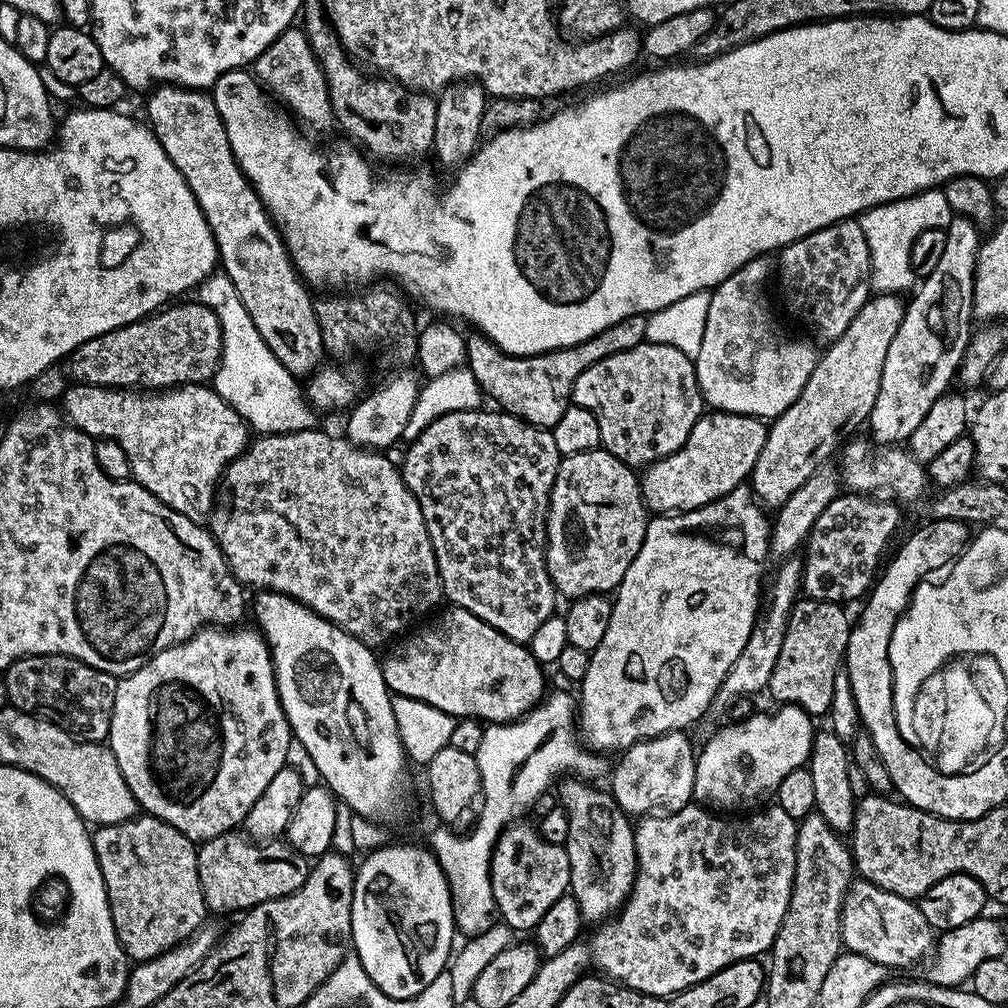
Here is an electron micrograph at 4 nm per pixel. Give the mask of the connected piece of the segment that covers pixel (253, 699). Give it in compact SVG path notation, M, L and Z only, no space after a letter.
M220 626L201 628L186 642L175 644L172 648L162 650L162 654L150 658L150 662L146 662L129 676L123 677L116 686L114 710L106 744L112 749L114 758L118 762L118 770L122 770L122 778L126 778L126 786L130 786L137 805L147 815L157 816L159 820L174 826L185 838L193 842L209 840L243 825L246 814L254 806L254 802L258 802L258 794L262 794L262 790L270 786L270 778L274 778L278 770L286 767L286 750L290 750L290 742L294 738L292 728L288 725L288 719L282 710L282 702L278 698L272 650L264 640L263 632L255 627L252 627L253 629L240 627L244 626L236 626L231 630L225 630Z

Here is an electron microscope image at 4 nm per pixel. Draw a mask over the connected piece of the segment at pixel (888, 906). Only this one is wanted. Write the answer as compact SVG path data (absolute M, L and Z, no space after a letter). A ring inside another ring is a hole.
M863 878L853 879L844 899L842 938L847 951L862 954L890 970L923 961L934 948L934 929L926 922L919 903L890 894Z

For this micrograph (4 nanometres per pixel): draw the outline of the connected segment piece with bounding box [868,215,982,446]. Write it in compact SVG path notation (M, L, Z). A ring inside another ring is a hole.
M953 215L945 228L946 245L942 257L932 274L923 277L914 298L909 299L904 318L886 354L878 397L868 419L871 439L880 446L896 446L905 443L915 427L922 422L938 397L947 393L950 382L957 377L974 330L973 280L976 277L977 254L980 252L982 235L979 227L965 216Z

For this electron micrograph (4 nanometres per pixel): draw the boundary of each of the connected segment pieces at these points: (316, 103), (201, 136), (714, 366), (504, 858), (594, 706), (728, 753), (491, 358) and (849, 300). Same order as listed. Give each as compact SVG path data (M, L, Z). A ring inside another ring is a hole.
M290 27L278 38L274 38L274 42L270 42L270 46L266 46L266 50L262 50L262 54L254 61L254 75L261 85L309 133L328 132L334 128L334 113L332 111L332 99L328 93L328 80L324 76L322 66L310 46L303 27Z
M179 84L153 87L147 96L146 123L170 162L178 166L178 174L186 178L186 186L190 186L214 234L219 267L234 282L234 290L238 290L242 306L254 318L258 334L291 376L311 377L326 356L313 293L293 266L284 237L259 194L238 166L218 106L207 91L181 88Z
M757 258L746 262L730 278L711 289L710 314L706 314L706 330L702 330L702 350L694 358L696 377L704 403L709 409L733 412L743 416L775 418L784 413L796 401L806 386L818 359L815 343L791 340L780 332L780 324L772 313L768 301L768 279L773 279L774 264L768 258Z
M535 827L520 828L513 836L505 835L500 843L492 850L492 889L496 899L496 911L499 919L504 920L512 928L524 932L535 929L536 924L569 891L570 882L570 858L562 844L551 844L540 836Z
M741 486L730 490L726 495L718 497L716 500L710 501L706 506L695 508L689 512L677 512L675 514L656 514L648 521L648 529L644 535L642 546L638 550L638 554L634 558L634 562L630 562L630 570L626 570L626 578L622 578L622 582L614 590L614 599L612 600L612 613L610 614L610 626L606 626L606 635L603 636L602 642L598 642L598 646L590 653L590 666L586 670L586 678L579 681L578 688L578 732L589 749L597 754L609 754L608 752L616 752L615 754L623 753L630 746L634 746L640 740L649 740L655 736L661 736L667 732L679 732L687 729L687 724L692 724L704 711L709 707L713 707L716 691L722 686L722 682L726 678L726 674L730 670L730 666L734 666L734 658L738 658L738 654L742 654L742 646L746 646L746 638L750 638L752 628L756 625L756 618L762 608L762 588L760 592L760 583L764 580L764 563L770 560L769 555L769 531L770 531L770 516L767 511L752 495L751 487Z
M785 704L777 707L777 712L773 716L760 716L760 714L753 714L741 723L729 723L728 728L720 728L708 741L704 744L704 749L699 749L696 756L696 769L694 770L694 790L692 791L692 798L695 803L701 806L707 806L712 810L728 810L724 808L744 808L747 804L755 802L759 796L775 793L776 787L782 782L782 778L786 778L786 774L790 774L790 770L798 770L805 767L808 763L808 758L812 754L812 737L814 735L813 717L804 712L801 708L795 708L793 704Z
M637 314L622 318L622 322L614 322L606 330L578 342L574 346L555 348L552 352L540 352L536 356L511 356L504 352L493 340L479 334L467 337L468 359L466 367L472 372L481 393L493 396L499 407L511 416L517 416L528 424L537 424L540 428L551 430L566 414L572 404L574 382L578 382L578 374L594 362L602 362L610 354L622 354L622 350L630 350L634 346L645 343L646 322L648 316Z
M859 219L840 220L779 249L778 280L784 304L812 328L817 341L837 340L870 299L872 263Z

